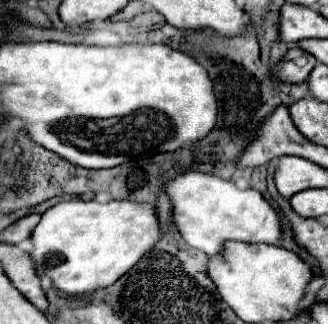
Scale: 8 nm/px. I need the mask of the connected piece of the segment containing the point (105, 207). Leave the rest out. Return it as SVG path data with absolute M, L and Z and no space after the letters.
M69 200L59 202L57 206L49 208L41 222L35 226L31 240L33 252L31 258L35 262L45 264L45 274L51 278L53 286L65 294L85 294L97 288L107 288L117 282L125 272L129 272L147 252L151 252L157 242L161 240L163 232L157 220L157 208L147 202L131 202L131 200L111 200L111 202L97 202L97 200Z

